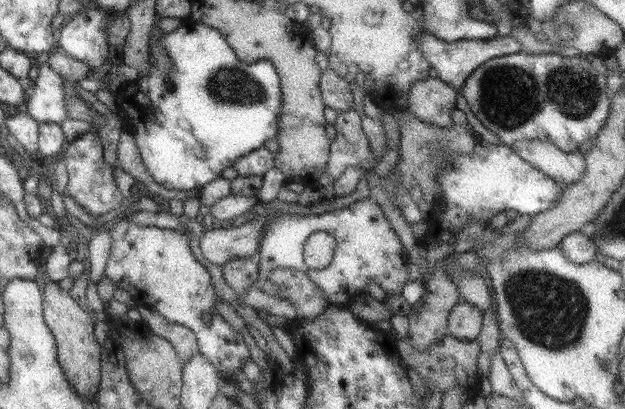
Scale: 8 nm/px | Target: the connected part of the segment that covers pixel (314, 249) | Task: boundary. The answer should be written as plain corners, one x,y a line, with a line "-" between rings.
318,231
310,233
303,246
303,262
308,269
327,268
332,261
335,240
331,234

